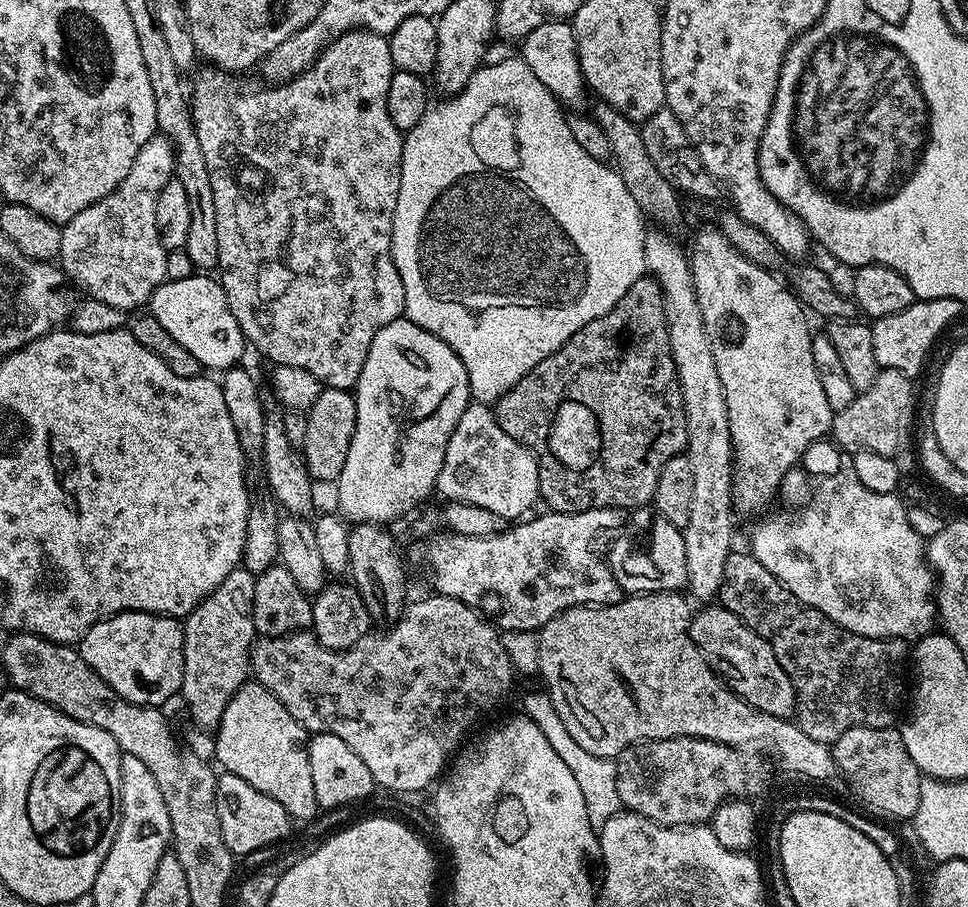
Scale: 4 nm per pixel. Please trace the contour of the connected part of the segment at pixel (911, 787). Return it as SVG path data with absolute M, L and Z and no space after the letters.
M899 727L851 728L831 745L831 749L837 773L841 777L844 775L845 782L852 787L853 794L865 804L863 807L869 813L888 822L911 821L915 817L922 798L922 773L907 752Z

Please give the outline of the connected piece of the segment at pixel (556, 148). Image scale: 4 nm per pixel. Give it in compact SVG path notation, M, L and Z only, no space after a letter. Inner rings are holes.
M516 58L516 60L500 60L497 64L485 63L473 74L470 82L466 82L466 86L462 91L444 98L444 101L437 108L436 105L429 107L428 113L422 118L422 122L418 122L418 126L414 126L404 136L398 206L394 210L394 226L392 227L392 257L394 258L394 266L398 266L398 274L402 278L404 316L410 322L422 326L422 330L442 338L442 342L446 342L446 346L450 346L450 350L454 350L458 354L458 358L462 358L468 374L469 393L477 403L494 404L502 394L513 388L534 366L538 365L550 354L557 352L574 334L578 334L578 330L582 330L582 326L594 322L594 318L602 318L602 314L609 312L618 302L618 298L622 298L622 294L626 294L626 290L630 290L630 286L634 286L634 282L638 282L638 278L645 276L644 238L646 227L644 228L644 224L646 225L646 217L640 211L638 202L634 202L634 198L630 195L630 190L626 190L626 182L622 182L622 178L617 174L615 167L609 166L605 161L598 158L590 158L590 154L586 154L586 150L582 150L582 146L578 146L577 140L574 139L574 134L570 134L570 126L568 125L568 116L565 109L560 101L550 94L550 90L546 90L546 86L542 86L542 82L538 82L538 78L534 78L534 74L530 71L530 66L526 66L523 59L520 58Z

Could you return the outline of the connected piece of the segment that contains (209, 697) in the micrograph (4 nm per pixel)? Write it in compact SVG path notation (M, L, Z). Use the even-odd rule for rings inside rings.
M246 567L226 574L222 586L214 590L183 621L184 673L179 695L200 728L215 729L230 698L250 676L252 646L258 633L252 621L256 576Z

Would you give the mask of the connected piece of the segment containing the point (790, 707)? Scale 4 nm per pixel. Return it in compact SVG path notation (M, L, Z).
M719 606L701 608L704 609L693 615L692 625L688 627L688 633L716 675L750 706L754 706L771 716L792 720L796 714L794 686L790 682L790 678L786 678L786 670L782 670L782 666L778 666L778 658L774 658L774 650L770 650L768 643L758 634L754 634L754 630L750 630L750 626L746 626L737 616L730 614L730 610Z

